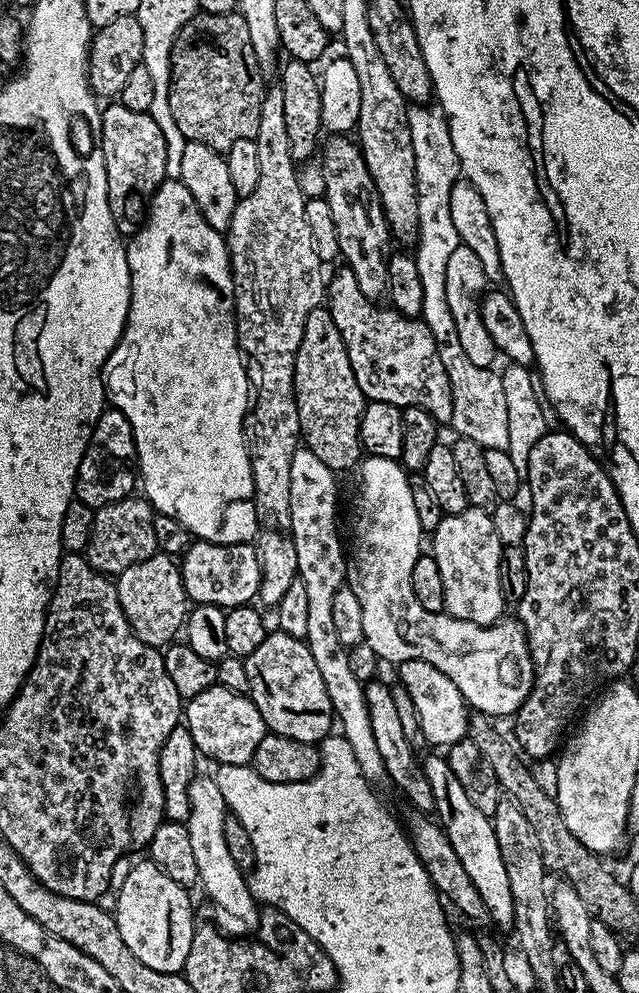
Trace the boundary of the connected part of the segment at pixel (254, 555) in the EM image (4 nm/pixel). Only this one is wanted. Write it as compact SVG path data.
M197 539L179 557L182 586L193 605L209 604L225 610L252 604L259 597L262 582L260 553L255 543L215 544Z

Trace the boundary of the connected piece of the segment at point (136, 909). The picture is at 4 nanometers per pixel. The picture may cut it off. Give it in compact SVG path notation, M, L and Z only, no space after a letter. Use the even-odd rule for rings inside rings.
M137 859L133 863L126 882L123 883L120 892L116 893L117 908L114 913L118 922L118 931L122 934L122 942L134 954L134 958L146 962L154 970L163 972L183 973L184 963L190 954L190 942L194 938L194 930L197 921L192 920L192 900L188 897L189 889L180 885L174 878L167 876L151 859Z

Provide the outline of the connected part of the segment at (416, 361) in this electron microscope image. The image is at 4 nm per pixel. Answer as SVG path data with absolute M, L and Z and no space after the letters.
M340 266L333 276L331 273L327 281L326 307L334 318L334 326L338 326L338 334L342 334L342 342L346 342L350 366L354 370L354 378L358 378L358 386L365 401L390 402L401 410L421 408L436 419L437 425L451 425L455 400L452 397L450 378L446 374L446 366L440 357L434 334L424 325L423 319L404 316L391 306L380 308L384 306L377 301L368 300L366 294L362 294L362 290L358 288L354 270L346 266Z

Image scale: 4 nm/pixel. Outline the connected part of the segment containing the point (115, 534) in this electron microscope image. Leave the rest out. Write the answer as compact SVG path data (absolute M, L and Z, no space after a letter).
M133 494L124 500L110 502L94 511L94 526L86 555L96 572L115 578L138 562L146 562L158 551L154 536L154 520L157 513L143 495Z

